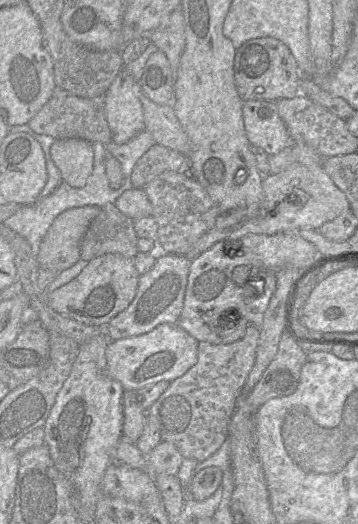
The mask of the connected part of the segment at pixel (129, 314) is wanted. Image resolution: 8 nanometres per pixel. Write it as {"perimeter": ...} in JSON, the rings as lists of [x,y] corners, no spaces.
{"perimeter":[[[157,252],[152,269],[140,276],[137,293],[131,304],[114,316],[104,328],[113,341],[142,335],[160,324],[177,324],[182,313],[191,259],[184,255]]]}

